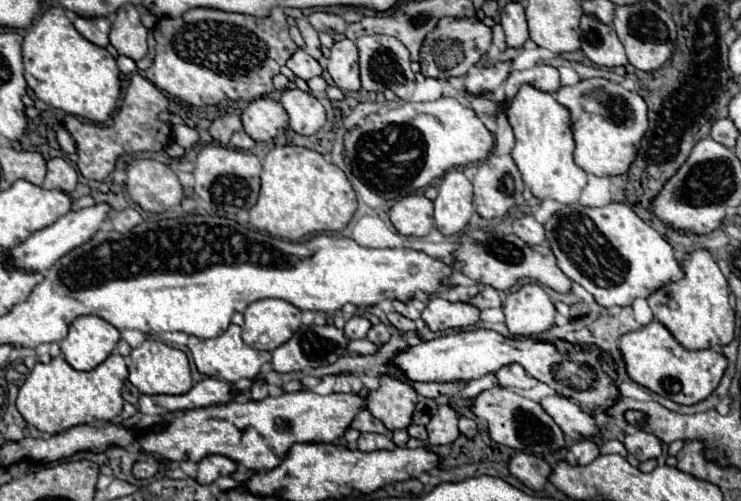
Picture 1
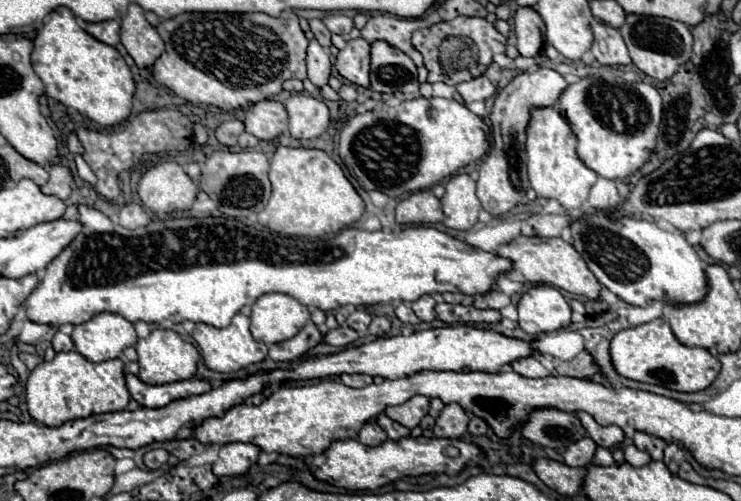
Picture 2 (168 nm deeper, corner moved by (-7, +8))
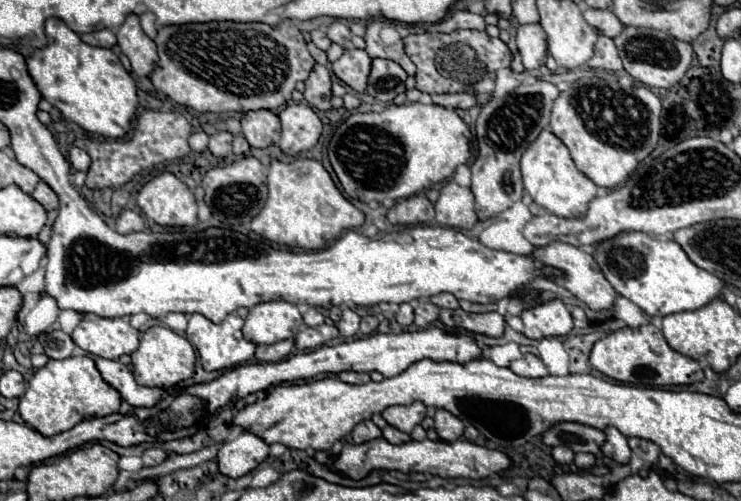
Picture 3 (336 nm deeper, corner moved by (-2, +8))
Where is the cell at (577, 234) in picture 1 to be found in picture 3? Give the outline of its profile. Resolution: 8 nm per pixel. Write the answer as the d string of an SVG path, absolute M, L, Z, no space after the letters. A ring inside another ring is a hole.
M619 232L595 244L595 262L605 280L649 316L667 316L683 310L699 310L721 296L723 282L695 266L675 240L659 240L645 232Z

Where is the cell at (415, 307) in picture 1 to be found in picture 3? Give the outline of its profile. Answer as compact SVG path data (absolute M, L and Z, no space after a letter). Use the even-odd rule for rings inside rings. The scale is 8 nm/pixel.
M423 302L421 306L415 308L415 326L419 326L419 328L429 326L437 318L439 318L439 306L435 306L431 302Z

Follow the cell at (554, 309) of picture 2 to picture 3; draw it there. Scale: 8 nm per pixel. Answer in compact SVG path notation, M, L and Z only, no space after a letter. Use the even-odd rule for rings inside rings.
M549 300L521 312L527 338L565 336L573 328L573 318L561 300Z

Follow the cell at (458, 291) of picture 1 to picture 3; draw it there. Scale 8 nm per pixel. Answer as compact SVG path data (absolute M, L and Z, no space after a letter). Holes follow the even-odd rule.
M437 294L429 298L433 304L437 304L439 308L459 308L459 300L453 294Z

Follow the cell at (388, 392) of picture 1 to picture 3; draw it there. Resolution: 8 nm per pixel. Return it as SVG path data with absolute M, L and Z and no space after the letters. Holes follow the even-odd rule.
M413 402L409 406L389 406L383 410L381 416L387 420L387 424L403 432L411 432L425 418L425 404Z

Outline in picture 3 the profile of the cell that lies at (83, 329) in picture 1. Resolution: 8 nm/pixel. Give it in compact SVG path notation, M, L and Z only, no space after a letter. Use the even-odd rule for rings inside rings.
M83 316L71 338L81 350L109 360L131 354L139 346L139 332L125 318Z

